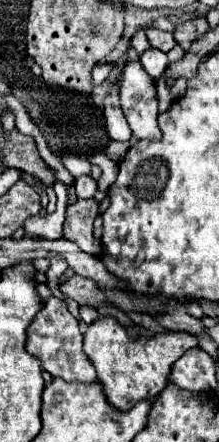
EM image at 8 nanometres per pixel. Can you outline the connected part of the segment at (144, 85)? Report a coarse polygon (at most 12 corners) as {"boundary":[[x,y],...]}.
{"boundary":[[141,61],[121,79],[133,139],[159,141],[157,87]]}

